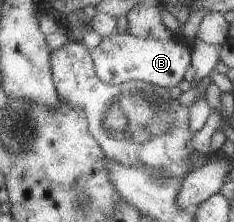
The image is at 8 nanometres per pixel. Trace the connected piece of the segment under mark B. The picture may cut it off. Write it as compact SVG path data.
M115 34L104 38L92 49L91 55L97 74L110 85L120 85L130 80L142 80L160 87L177 86L185 72L192 66L192 47L189 41L178 39L154 41L131 34Z

